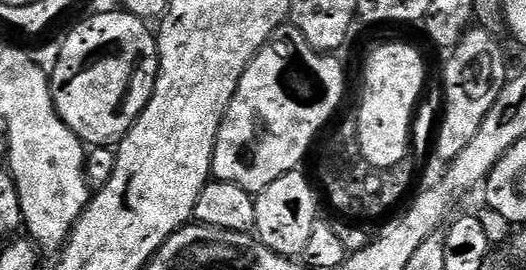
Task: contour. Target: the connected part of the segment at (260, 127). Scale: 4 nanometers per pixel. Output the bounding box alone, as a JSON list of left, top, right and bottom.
[212,23,344,195]

